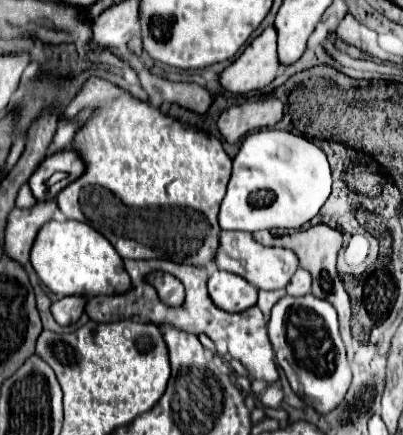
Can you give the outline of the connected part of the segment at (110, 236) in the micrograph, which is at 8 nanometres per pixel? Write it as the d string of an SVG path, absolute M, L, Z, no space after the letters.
M90 77L82 85L64 109L60 121L80 119L84 109L90 109L92 115L82 119L72 149L82 155L82 161L86 161L86 173L82 173L78 181L66 185L66 189L56 197L58 209L66 219L88 223L92 229L102 233L124 259L170 259L188 265L210 265L220 235L218 209L232 169L232 159L226 155L222 141L198 129L184 127L184 123L164 115L148 101L132 97L126 89L102 77Z

